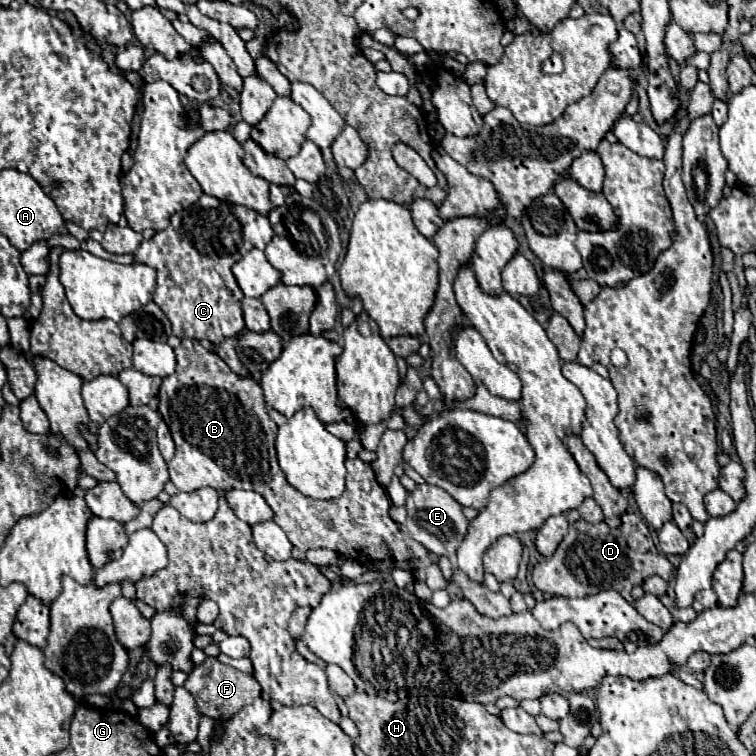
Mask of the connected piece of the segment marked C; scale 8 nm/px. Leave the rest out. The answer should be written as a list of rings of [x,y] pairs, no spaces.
[[[203,194],[193,206],[173,214],[169,228],[157,232],[151,240],[143,240],[133,254],[135,262],[147,264],[157,270],[157,288],[153,302],[167,314],[177,338],[209,338],[211,342],[219,344],[223,338],[237,336],[245,328],[239,308],[243,292],[239,290],[239,284],[231,272],[235,260],[233,256],[229,256],[229,252],[225,252],[225,248],[213,248],[213,244],[219,242],[215,238],[229,240],[229,246],[225,248],[245,254],[251,248],[265,250],[265,246],[273,238],[273,230],[267,216],[261,216],[245,206],[229,204],[215,196]]]

